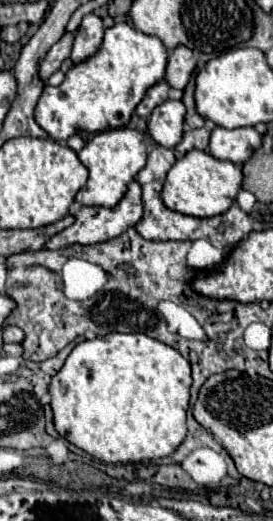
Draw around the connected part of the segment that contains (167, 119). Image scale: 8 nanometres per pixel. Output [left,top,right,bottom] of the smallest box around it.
[149,101,185,147]

